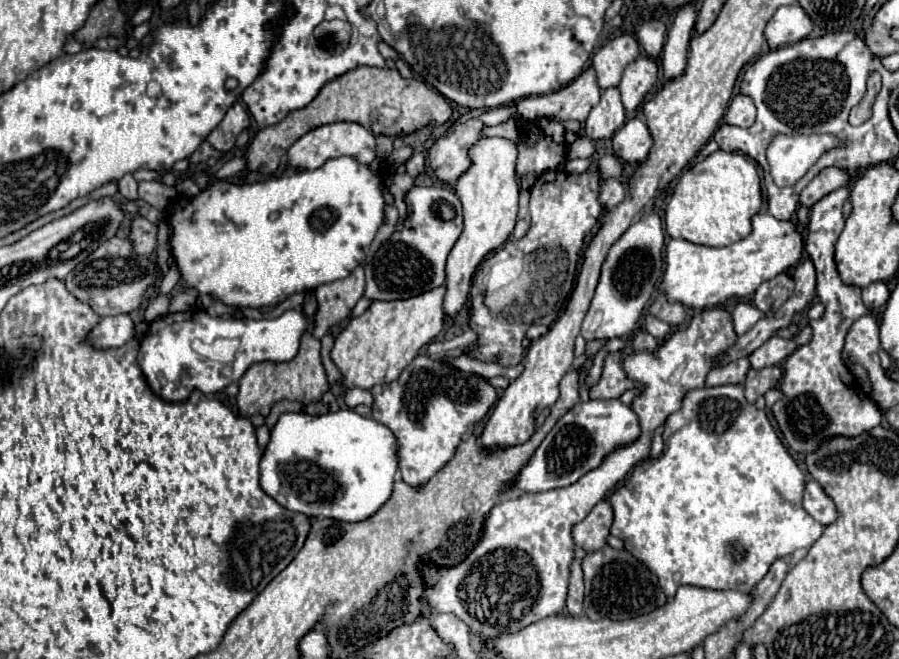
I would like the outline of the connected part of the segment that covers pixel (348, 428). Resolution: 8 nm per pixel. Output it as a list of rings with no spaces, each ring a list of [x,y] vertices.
[[[354,410],[324,416],[282,414],[260,462],[260,486],[280,506],[306,516],[342,522],[368,520],[392,494],[398,472],[398,442],[384,424]]]

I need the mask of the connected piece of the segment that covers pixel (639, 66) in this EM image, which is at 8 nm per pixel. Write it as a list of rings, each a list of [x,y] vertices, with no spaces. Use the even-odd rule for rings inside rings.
[[[640,56],[638,60],[626,66],[618,86],[626,112],[636,112],[636,108],[642,104],[644,96],[650,92],[656,80],[658,80],[658,66],[648,56]]]

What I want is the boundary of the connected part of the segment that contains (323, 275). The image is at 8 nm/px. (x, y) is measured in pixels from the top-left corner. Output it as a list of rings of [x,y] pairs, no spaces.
[[[340,156],[340,158],[328,160],[324,166],[316,168],[316,170],[295,170],[288,176],[281,175],[280,178],[268,178],[264,182],[242,184],[242,186],[228,184],[228,182],[216,182],[210,188],[202,190],[194,198],[176,200],[172,204],[172,216],[170,216],[170,244],[174,248],[174,256],[176,256],[176,262],[180,266],[184,286],[196,288],[198,292],[204,292],[204,294],[212,294],[218,300],[222,300],[224,304],[238,306],[238,308],[276,306],[278,302],[282,302],[284,298],[296,294],[296,292],[312,292],[318,288],[318,284],[346,278],[356,266],[360,266],[360,262],[364,260],[380,224],[384,222],[384,206],[386,206],[386,200],[384,200],[384,174],[382,174],[382,170],[372,170],[366,164],[360,164],[354,156]]]

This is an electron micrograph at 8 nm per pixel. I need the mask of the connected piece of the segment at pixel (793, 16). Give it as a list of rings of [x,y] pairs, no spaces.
[[[798,4],[780,6],[772,20],[766,24],[764,36],[770,48],[780,48],[804,40],[812,32],[812,20],[802,12]]]

